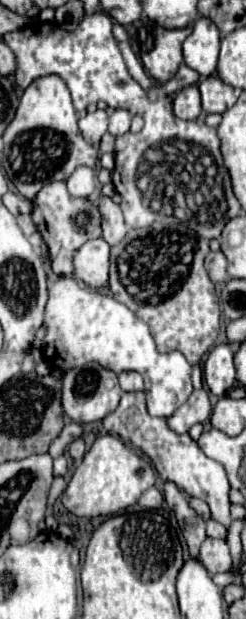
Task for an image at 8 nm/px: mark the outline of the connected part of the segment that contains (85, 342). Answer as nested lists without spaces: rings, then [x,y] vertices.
[[[61,276],[49,290],[49,302],[45,308],[45,338],[43,360],[49,368],[69,372],[81,368],[87,362],[99,362],[105,370],[139,372],[145,380],[147,410],[151,416],[169,418],[193,392],[191,366],[181,352],[159,352],[149,326],[141,322],[125,304],[97,290],[83,288],[75,278]]]

